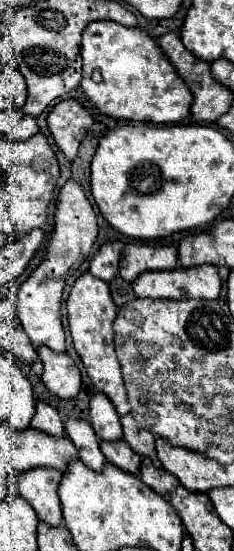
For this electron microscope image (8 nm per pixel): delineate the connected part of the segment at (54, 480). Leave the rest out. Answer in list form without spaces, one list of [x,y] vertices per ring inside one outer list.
[[[38,468],[17,474],[18,492],[34,508],[40,522],[46,522],[50,526],[60,526],[64,522],[58,500],[60,480],[62,474],[56,472],[54,468]]]

